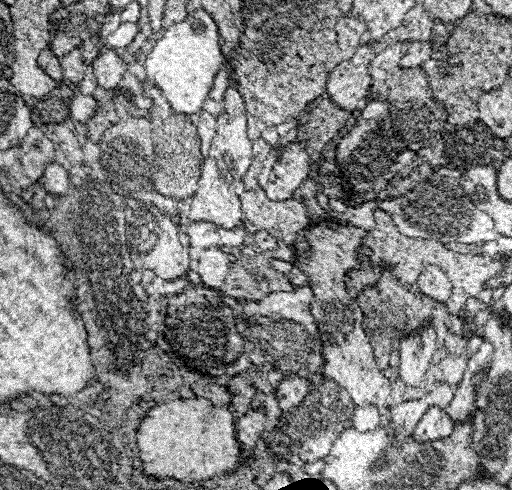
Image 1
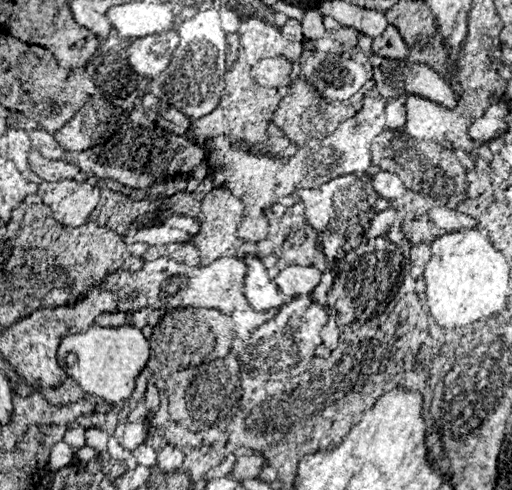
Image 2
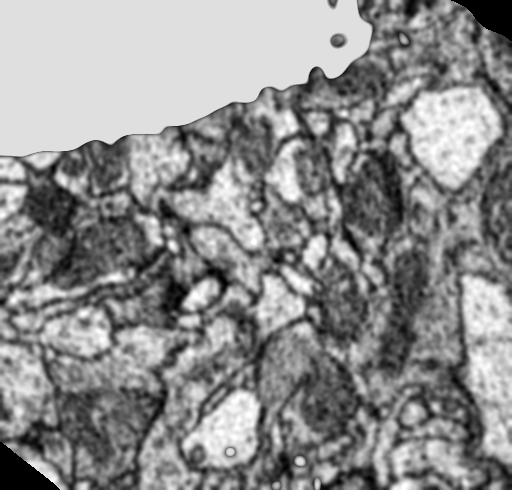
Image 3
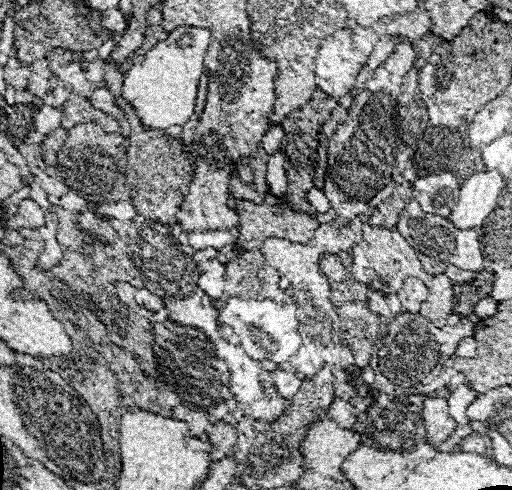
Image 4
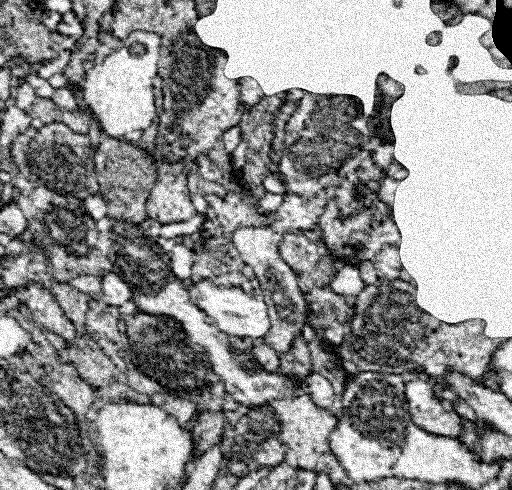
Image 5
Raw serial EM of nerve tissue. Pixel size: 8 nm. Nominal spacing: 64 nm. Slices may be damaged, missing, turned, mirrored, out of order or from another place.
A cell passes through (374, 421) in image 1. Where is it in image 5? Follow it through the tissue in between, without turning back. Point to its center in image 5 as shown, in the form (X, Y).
(322, 391)

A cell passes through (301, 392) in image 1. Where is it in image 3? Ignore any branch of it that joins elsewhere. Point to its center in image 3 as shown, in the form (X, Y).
(318, 120)

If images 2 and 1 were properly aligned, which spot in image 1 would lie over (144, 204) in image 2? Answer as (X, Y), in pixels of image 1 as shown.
(311, 153)

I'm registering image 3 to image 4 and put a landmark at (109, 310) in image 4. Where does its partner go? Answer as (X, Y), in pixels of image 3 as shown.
(414, 289)

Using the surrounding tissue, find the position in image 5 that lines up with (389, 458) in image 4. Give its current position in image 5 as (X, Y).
(378, 436)

